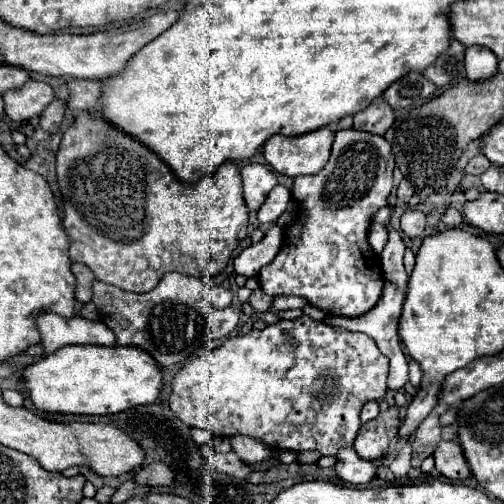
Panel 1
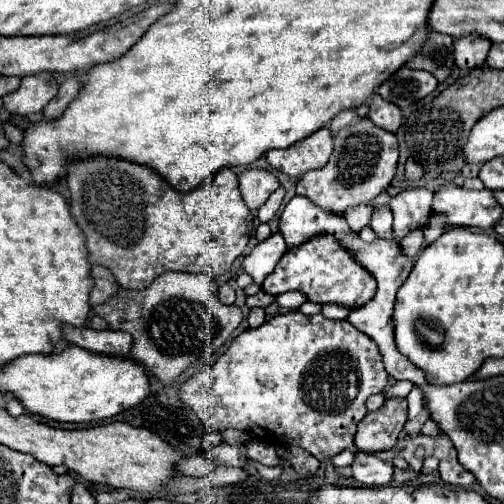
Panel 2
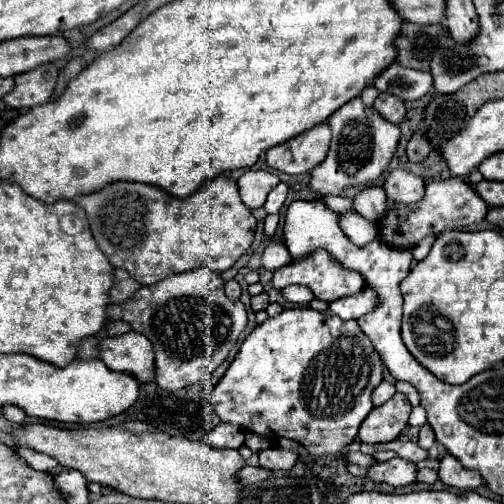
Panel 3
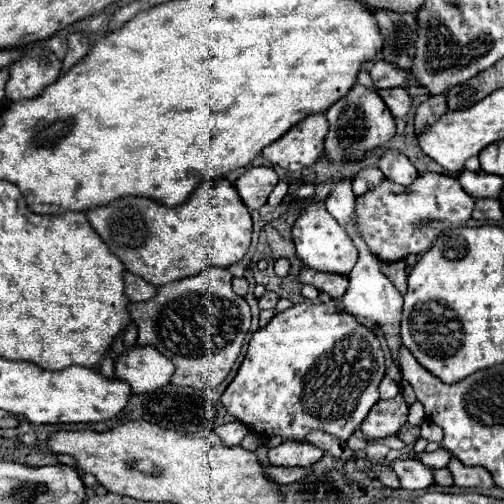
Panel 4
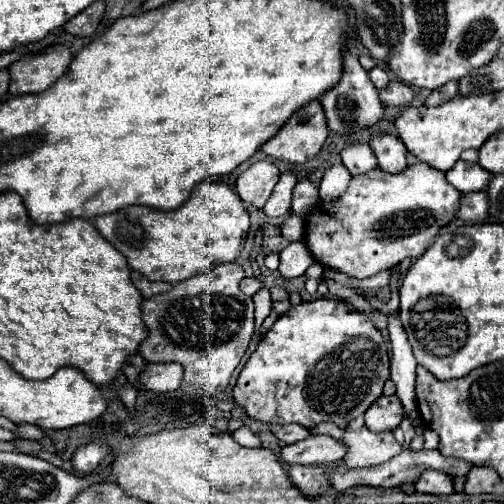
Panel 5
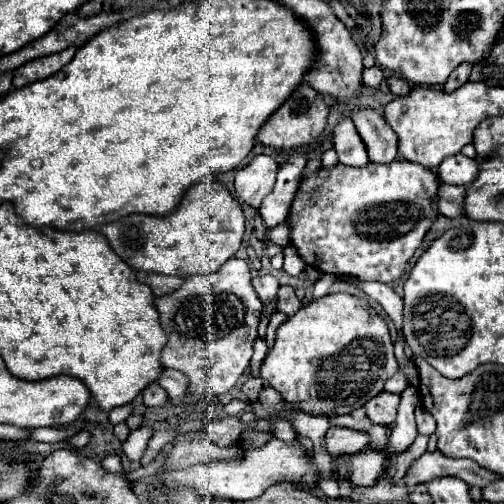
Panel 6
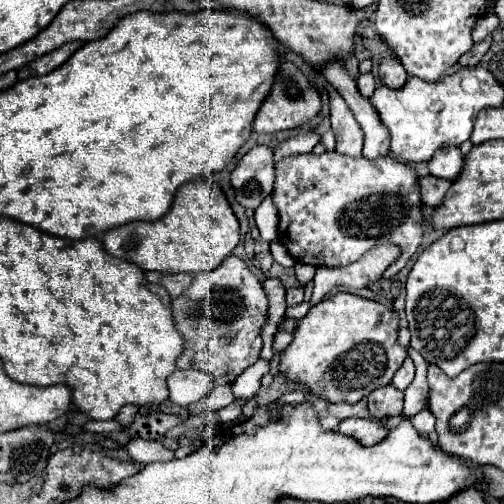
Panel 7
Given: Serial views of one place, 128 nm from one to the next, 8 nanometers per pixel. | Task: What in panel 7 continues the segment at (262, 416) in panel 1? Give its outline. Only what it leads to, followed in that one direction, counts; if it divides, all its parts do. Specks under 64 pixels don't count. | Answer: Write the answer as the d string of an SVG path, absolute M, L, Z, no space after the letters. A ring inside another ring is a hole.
M338 292L332 298L324 298L310 312L298 320L296 330L292 332L290 346L280 354L280 372L286 380L294 382L296 386L308 388L318 398L328 402L348 402L356 404L358 400L366 398L376 388L388 386L394 372L402 366L406 358L406 350L396 344L398 338L398 314L378 302Z

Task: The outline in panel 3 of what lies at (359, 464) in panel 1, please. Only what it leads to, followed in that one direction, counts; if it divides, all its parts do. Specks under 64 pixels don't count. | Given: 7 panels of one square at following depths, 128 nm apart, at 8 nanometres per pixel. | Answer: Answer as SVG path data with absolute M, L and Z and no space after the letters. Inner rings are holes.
M392 458L388 462L376 462L366 468L366 478L372 482L386 482L390 486L408 486L416 480L416 466L404 458Z

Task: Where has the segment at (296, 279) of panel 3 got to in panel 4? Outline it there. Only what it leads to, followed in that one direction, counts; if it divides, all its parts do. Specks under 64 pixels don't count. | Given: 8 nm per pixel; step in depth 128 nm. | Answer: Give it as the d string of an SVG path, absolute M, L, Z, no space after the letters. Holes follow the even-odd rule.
M302 268L298 274L298 280L302 284L316 286L320 292L330 294L332 298L340 298L348 290L348 276L342 274L328 274L328 272L318 272L314 268Z

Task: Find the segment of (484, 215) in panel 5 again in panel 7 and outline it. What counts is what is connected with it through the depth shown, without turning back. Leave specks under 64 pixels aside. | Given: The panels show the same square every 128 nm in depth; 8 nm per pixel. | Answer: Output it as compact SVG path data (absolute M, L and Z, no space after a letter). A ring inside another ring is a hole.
M434 176L420 178L420 184L422 184L422 200L426 206L432 206L432 208L438 208L440 202L444 202L444 196L452 186L450 180L440 180Z

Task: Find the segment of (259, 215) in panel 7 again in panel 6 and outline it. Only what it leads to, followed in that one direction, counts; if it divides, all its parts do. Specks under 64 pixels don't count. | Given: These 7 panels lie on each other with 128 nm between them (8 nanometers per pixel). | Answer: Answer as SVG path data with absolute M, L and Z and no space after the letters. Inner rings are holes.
M294 156L278 168L276 186L274 186L272 194L266 196L262 206L258 208L260 216L264 218L266 228L274 228L288 218L292 200L298 192L300 180L302 180L304 166L306 166L306 158L304 156Z

